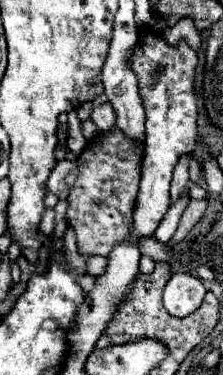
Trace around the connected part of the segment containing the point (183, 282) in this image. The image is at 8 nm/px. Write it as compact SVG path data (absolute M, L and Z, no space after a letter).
M172 274L164 288L164 308L172 316L192 314L206 294L204 284L194 274Z

